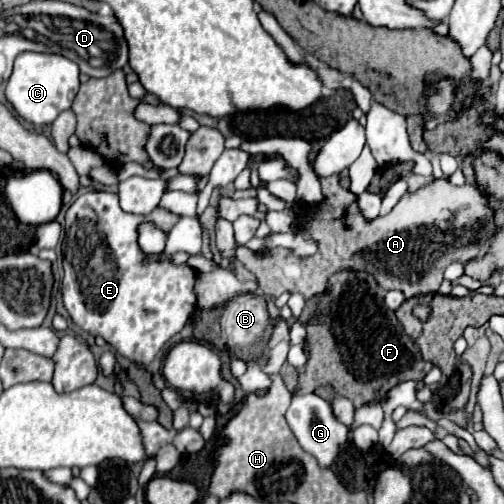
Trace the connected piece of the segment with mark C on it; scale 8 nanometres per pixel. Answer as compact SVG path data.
M26 51L14 61L14 71L6 85L6 99L24 121L32 125L50 125L62 111L70 109L80 87L78 75L78 65L62 55Z

